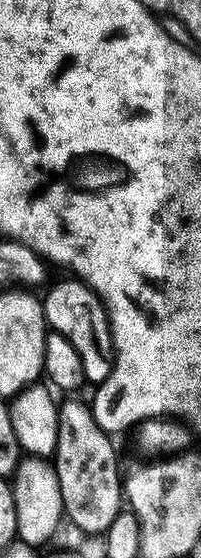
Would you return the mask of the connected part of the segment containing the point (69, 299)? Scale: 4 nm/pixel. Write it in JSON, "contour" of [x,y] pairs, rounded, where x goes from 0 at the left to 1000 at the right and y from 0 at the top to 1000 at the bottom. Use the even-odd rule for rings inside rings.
{"contour":[[[403,502],[289,505],[229,534],[204,536],[209,557],[229,561],[229,582],[274,599],[318,602],[418,652],[428,685],[483,688],[547,672],[557,654],[557,608],[547,604],[547,573],[527,568],[527,552],[483,527]]]}

